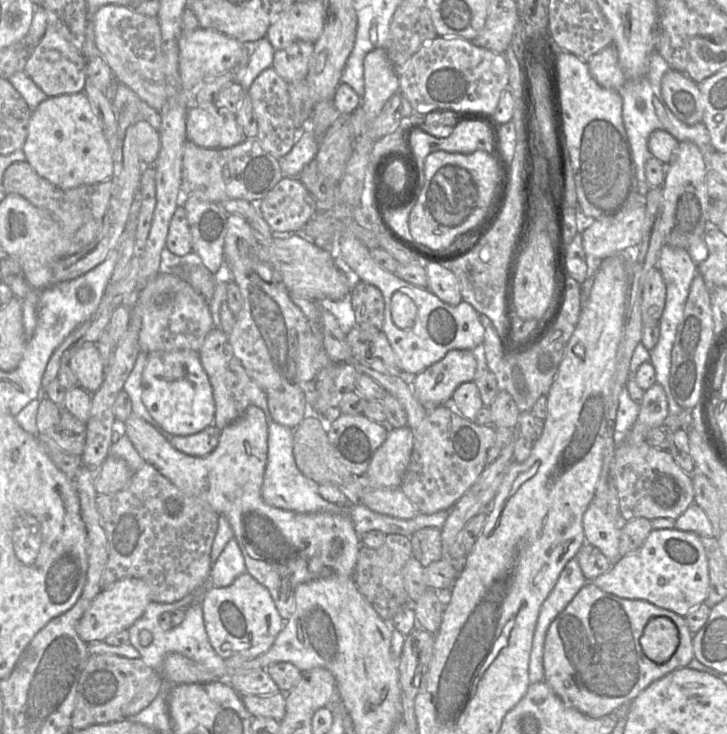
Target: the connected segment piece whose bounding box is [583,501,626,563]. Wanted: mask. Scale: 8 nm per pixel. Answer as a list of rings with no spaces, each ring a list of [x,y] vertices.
[[[593,501],[583,515],[585,543],[598,548],[612,563],[620,558],[619,538],[626,521],[610,519]]]

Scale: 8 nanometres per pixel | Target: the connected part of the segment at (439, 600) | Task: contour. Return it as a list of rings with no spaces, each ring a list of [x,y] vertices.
[[[428,588],[415,602],[411,602],[416,617],[416,627],[435,635],[442,622],[443,611],[448,602],[449,592],[438,592]]]

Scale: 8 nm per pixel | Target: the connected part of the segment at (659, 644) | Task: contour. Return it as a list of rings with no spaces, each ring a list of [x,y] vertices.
[[[657,616],[648,621],[639,642],[645,656],[661,664],[675,653],[679,644],[679,632],[669,618]]]

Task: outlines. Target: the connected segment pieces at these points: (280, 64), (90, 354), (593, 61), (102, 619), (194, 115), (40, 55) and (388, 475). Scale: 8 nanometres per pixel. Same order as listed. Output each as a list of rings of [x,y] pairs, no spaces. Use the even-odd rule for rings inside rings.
[[[303,40],[295,41],[285,49],[275,51],[272,68],[288,83],[304,80],[313,52],[314,43]]]
[[[96,343],[83,344],[73,354],[68,364],[77,376],[80,387],[91,394],[101,387],[105,367]]]
[[[613,44],[594,54],[587,65],[592,78],[603,88],[618,91],[626,82]]]
[[[123,578],[95,597],[76,626],[77,634],[86,643],[104,641],[112,634],[128,630],[144,614],[150,602],[150,587],[143,579]]]
[[[191,105],[186,116],[187,140],[211,149],[231,148],[247,139],[235,114],[216,105]]]
[[[47,25],[44,36],[34,45],[24,65],[24,72],[46,94],[47,98],[84,92],[86,62],[81,52],[53,26]]]
[[[408,426],[390,429],[364,474],[368,486],[399,488],[410,464],[412,449],[412,430]]]

